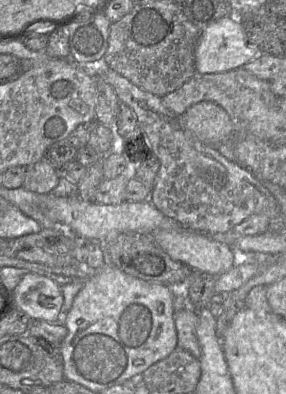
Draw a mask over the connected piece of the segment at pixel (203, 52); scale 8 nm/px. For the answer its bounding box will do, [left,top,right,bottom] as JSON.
[195,17,260,73]

